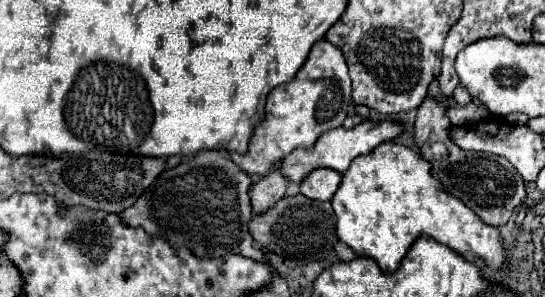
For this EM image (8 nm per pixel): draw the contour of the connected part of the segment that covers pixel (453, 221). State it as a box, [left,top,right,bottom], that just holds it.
[332,142,506,272]

